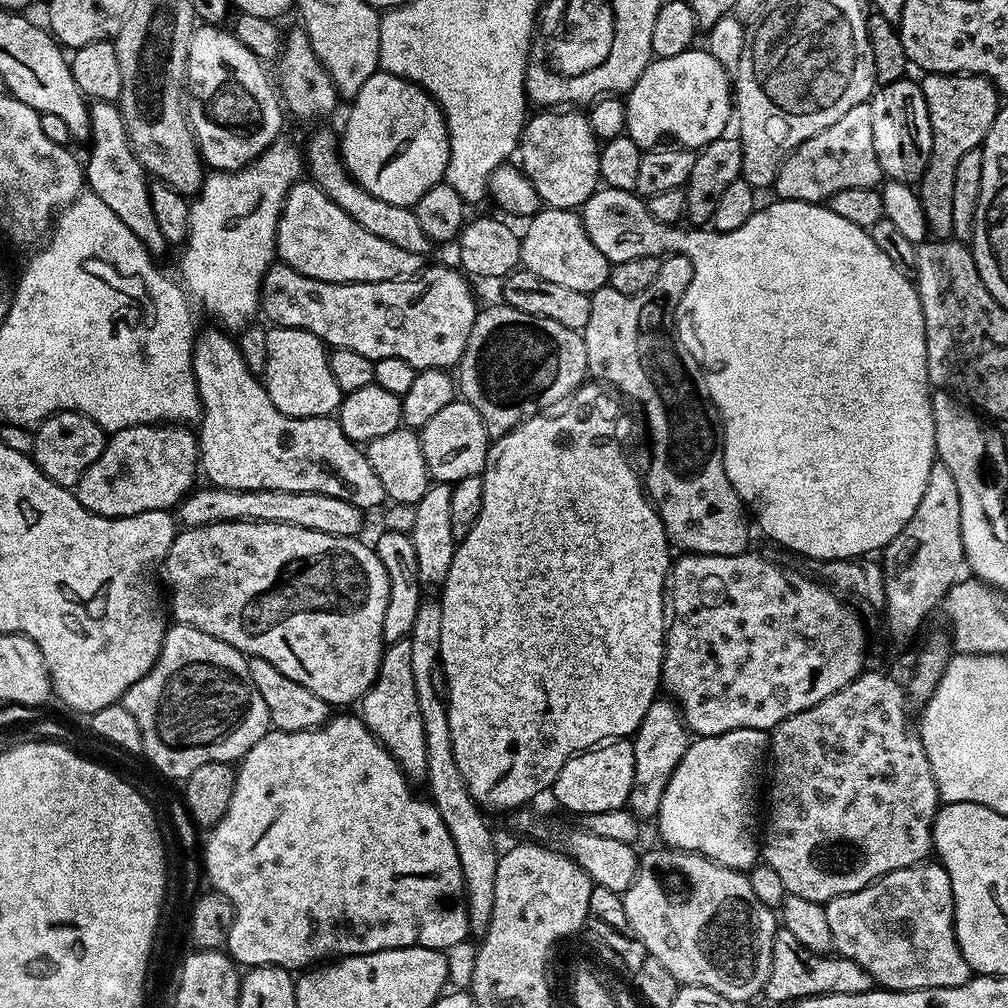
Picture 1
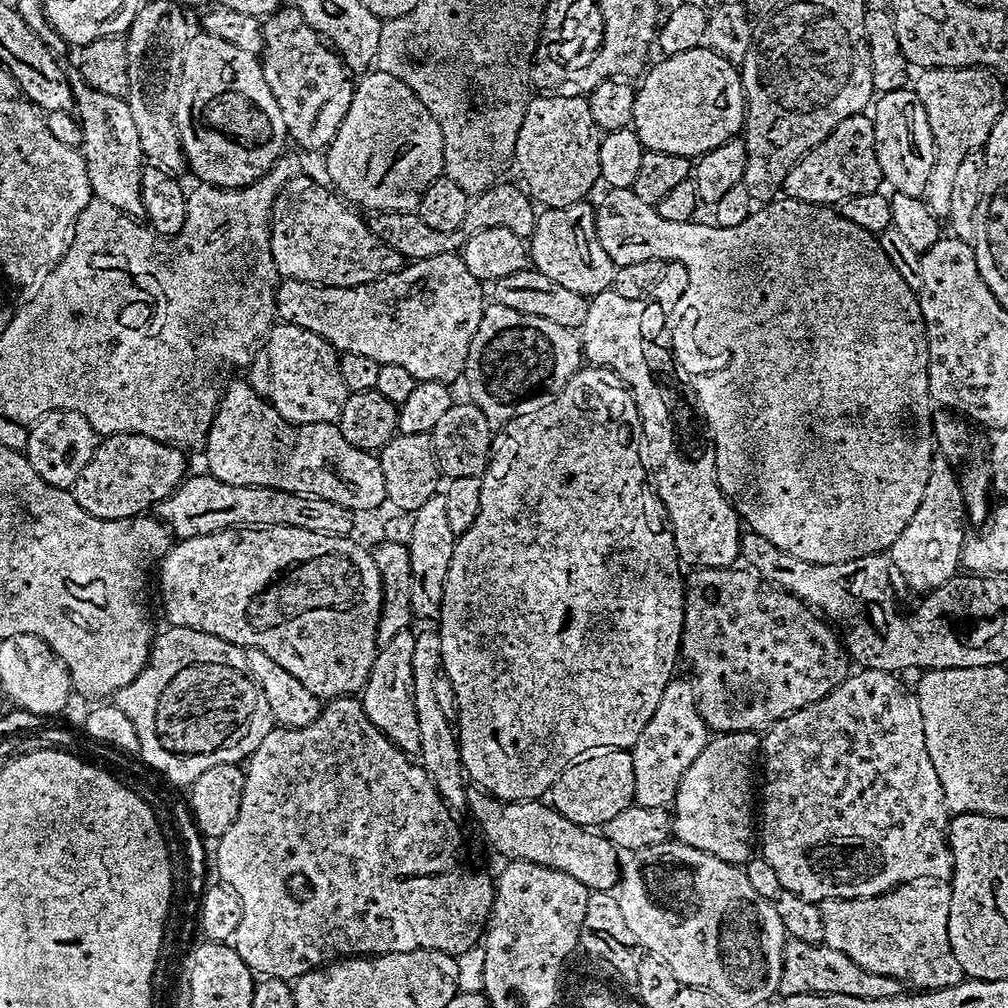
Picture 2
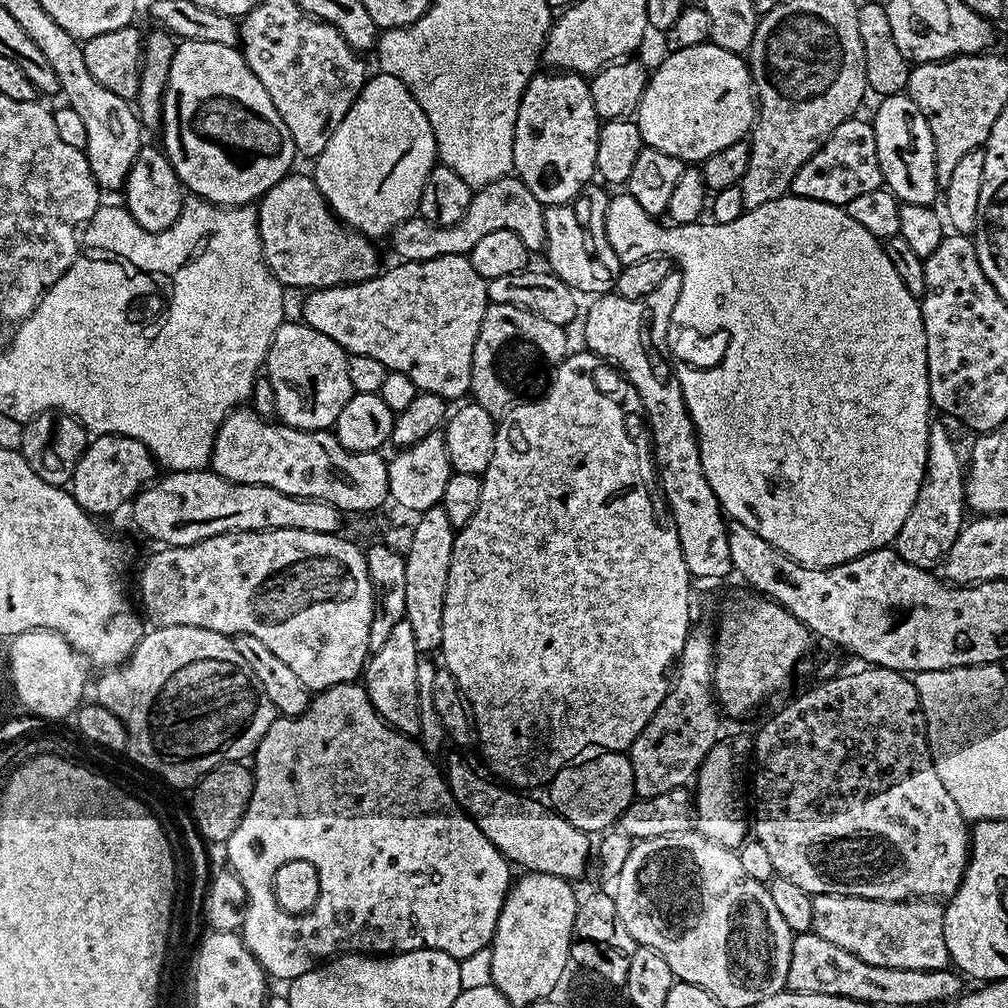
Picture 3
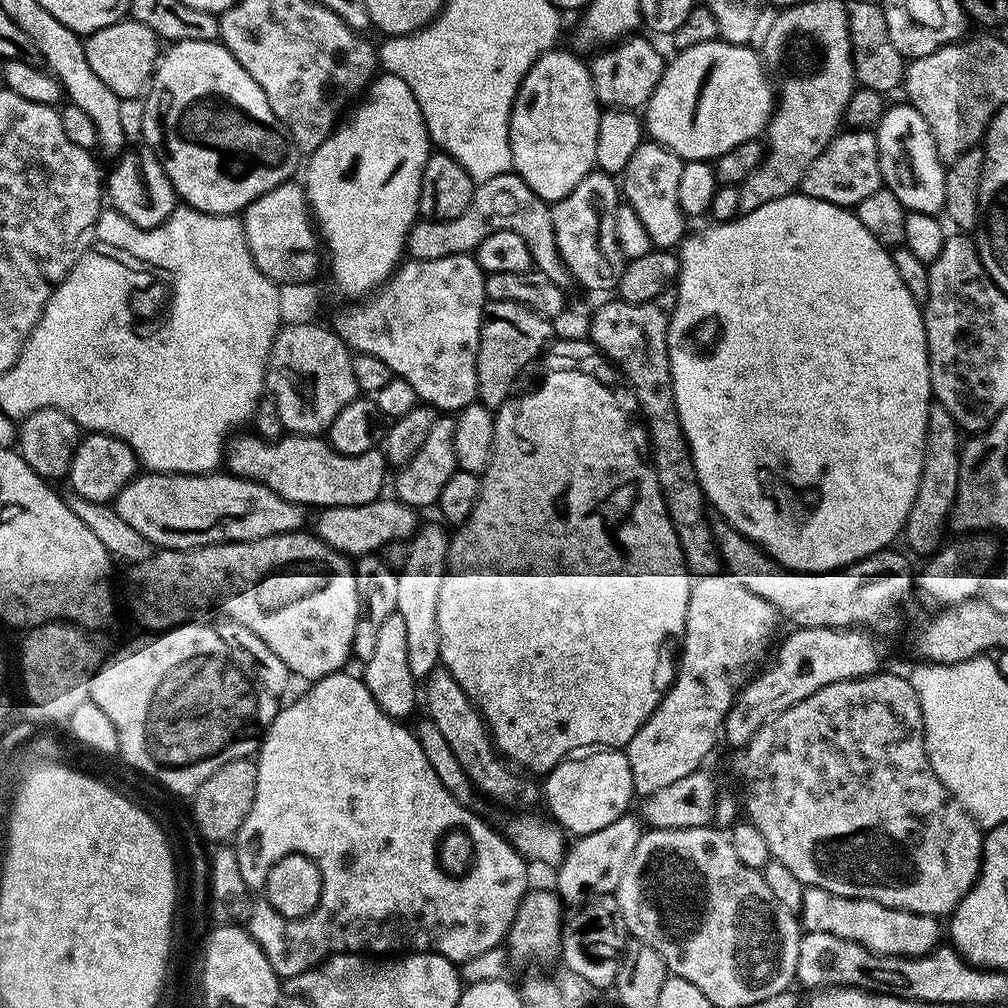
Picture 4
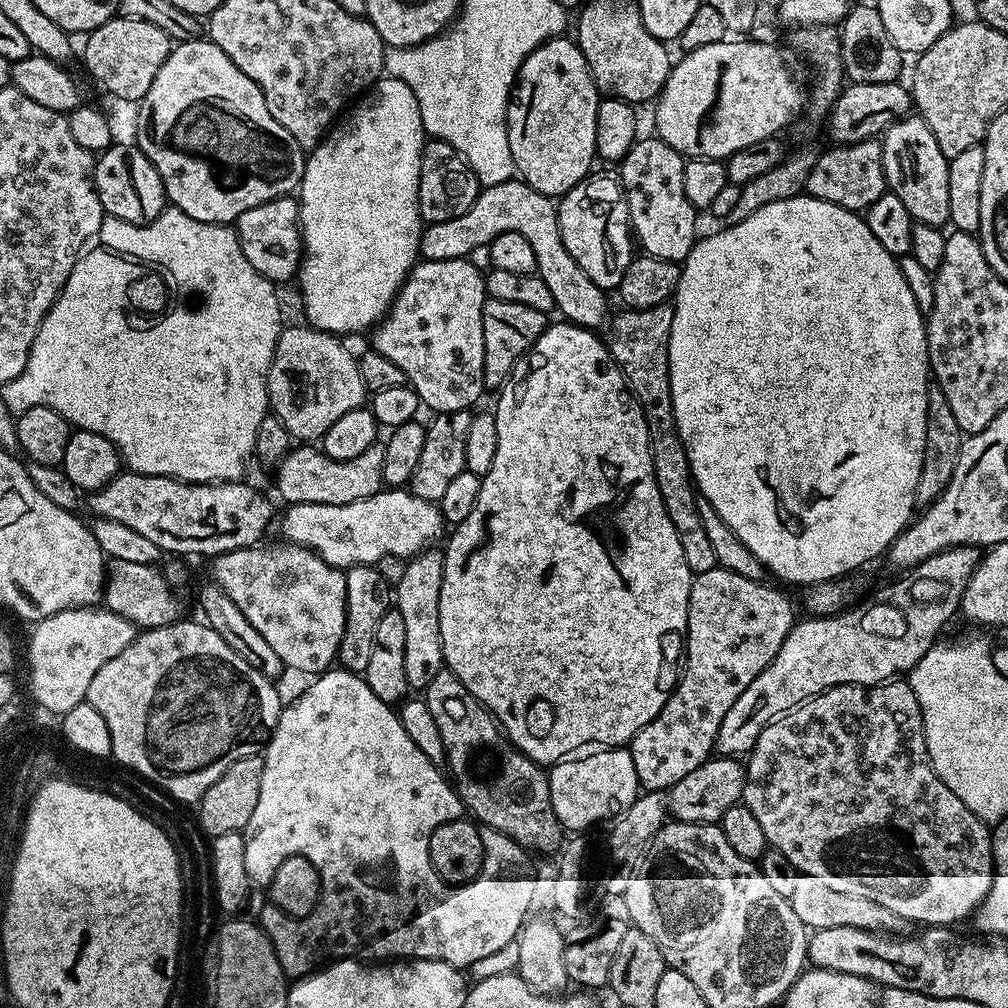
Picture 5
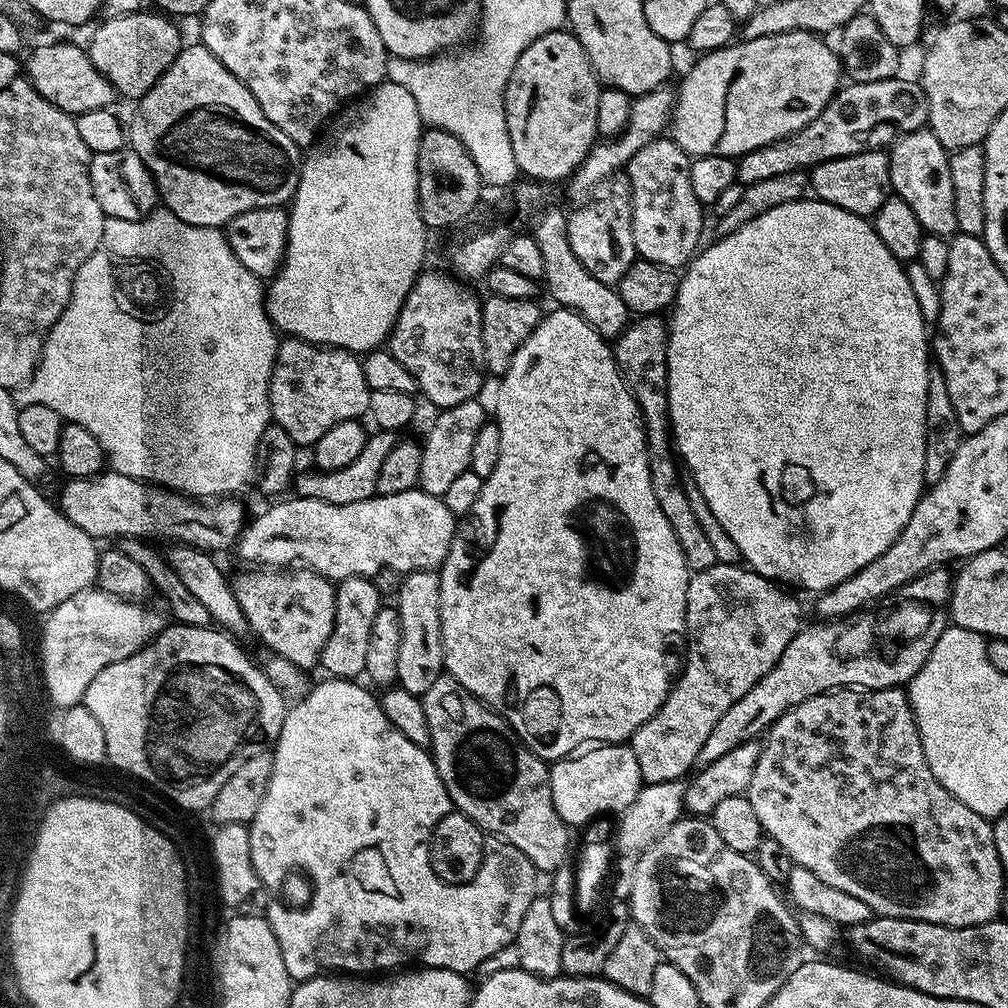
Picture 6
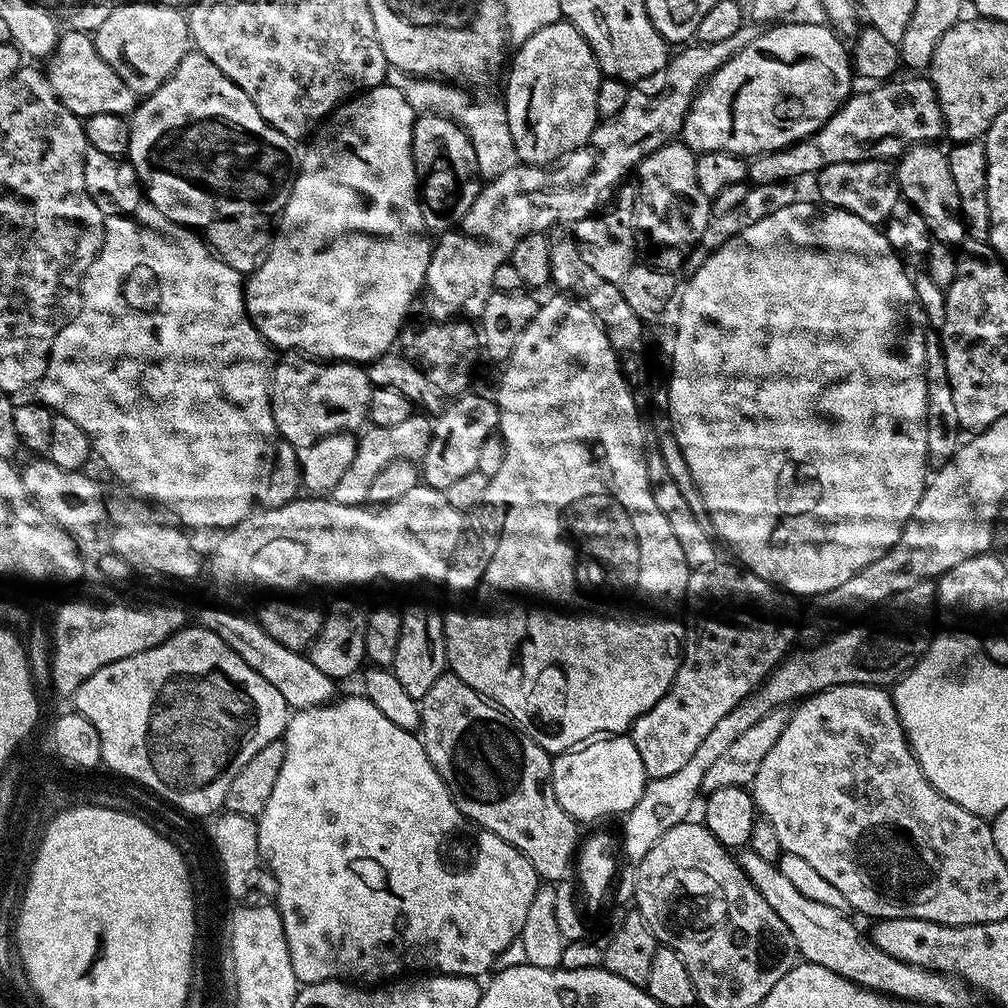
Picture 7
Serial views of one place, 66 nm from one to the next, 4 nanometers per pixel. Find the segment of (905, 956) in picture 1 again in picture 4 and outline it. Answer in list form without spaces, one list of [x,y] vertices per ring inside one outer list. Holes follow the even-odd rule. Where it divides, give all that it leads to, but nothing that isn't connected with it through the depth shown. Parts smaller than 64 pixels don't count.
[[[805,887],[798,919],[804,932],[821,932],[866,946],[880,956],[924,956],[941,943],[941,921],[934,916],[882,906],[873,900],[830,894],[830,890]]]

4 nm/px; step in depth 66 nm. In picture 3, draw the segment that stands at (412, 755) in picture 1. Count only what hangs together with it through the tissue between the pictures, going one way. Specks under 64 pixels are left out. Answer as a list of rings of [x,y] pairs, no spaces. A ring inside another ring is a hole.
[[[402,619],[390,630],[382,647],[369,655],[362,673],[364,689],[368,692],[376,713],[390,727],[410,737],[415,737],[420,730],[420,699],[416,674],[420,659],[414,642],[414,630],[410,630],[408,620]]]

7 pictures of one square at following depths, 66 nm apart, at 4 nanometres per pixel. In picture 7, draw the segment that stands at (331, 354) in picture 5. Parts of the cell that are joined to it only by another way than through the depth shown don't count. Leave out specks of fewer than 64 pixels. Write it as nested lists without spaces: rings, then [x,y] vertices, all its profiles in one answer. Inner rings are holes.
[[[284,354],[281,357],[272,369],[270,397],[279,439],[303,450],[318,442],[318,438],[330,434],[355,433],[368,420],[373,386],[367,371],[359,363],[325,362],[303,354]]]

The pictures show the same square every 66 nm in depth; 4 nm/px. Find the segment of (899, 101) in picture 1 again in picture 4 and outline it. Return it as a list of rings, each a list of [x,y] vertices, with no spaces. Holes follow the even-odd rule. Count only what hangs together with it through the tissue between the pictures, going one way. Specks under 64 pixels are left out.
[[[907,102],[885,107],[880,123],[875,125],[878,142],[878,158],[880,159],[880,178],[883,187],[889,188],[902,202],[908,212],[921,212],[935,216],[944,212],[946,198],[946,182],[944,174],[946,165],[938,158],[938,150],[934,146],[934,138],[930,134],[930,126],[926,126],[926,118],[918,114],[918,110]]]

